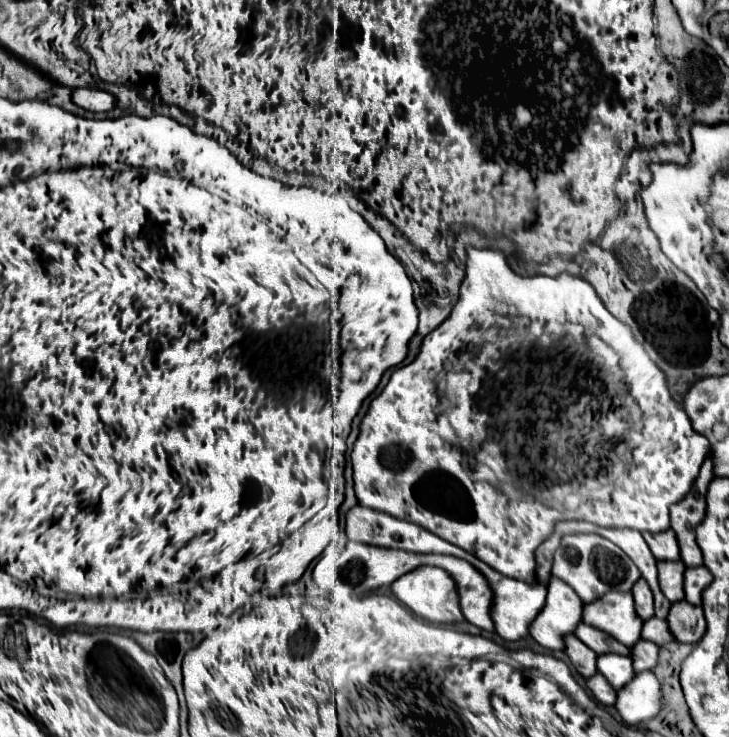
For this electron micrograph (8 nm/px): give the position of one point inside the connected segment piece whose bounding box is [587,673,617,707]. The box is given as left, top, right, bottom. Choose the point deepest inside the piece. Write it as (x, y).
(598, 684)

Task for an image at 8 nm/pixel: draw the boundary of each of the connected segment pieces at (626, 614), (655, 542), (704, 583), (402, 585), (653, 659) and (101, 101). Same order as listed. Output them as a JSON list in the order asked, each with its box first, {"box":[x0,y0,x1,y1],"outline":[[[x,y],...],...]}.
[{"box":[583,591,643,647],"outline":[[[611,591],[601,599],[583,607],[583,623],[605,631],[625,647],[633,647],[641,639],[643,619],[637,617],[631,593]]]},{"box":[643,529,681,561],"outline":[[[671,529],[661,531],[661,533],[643,533],[651,553],[655,555],[655,559],[659,561],[679,561],[681,553],[679,553],[679,545],[677,545],[677,537]]]},{"box":[685,567,713,605],"outline":[[[689,567],[685,571],[685,601],[693,605],[701,605],[701,591],[709,587],[713,575],[707,567]]]},{"box":[391,567,465,625],"outline":[[[419,567],[419,569],[399,577],[391,585],[391,589],[403,605],[407,605],[417,617],[423,617],[429,623],[451,625],[451,623],[465,621],[465,617],[461,615],[459,599],[457,599],[457,585],[453,583],[451,575],[447,571],[441,571],[439,567]]]},{"box":[631,639,659,673],"outline":[[[641,639],[631,649],[631,659],[633,659],[635,671],[637,673],[641,673],[641,671],[653,671],[653,667],[657,667],[657,655],[659,655],[659,647],[655,643],[649,643],[649,641]]]},{"box":[73,89,117,113],"outline":[[[75,89],[73,91],[73,101],[87,109],[87,111],[95,111],[95,113],[105,113],[105,111],[113,111],[115,105],[117,105],[117,99],[113,99],[113,95],[109,95],[107,91],[101,91],[101,89]]]}]

